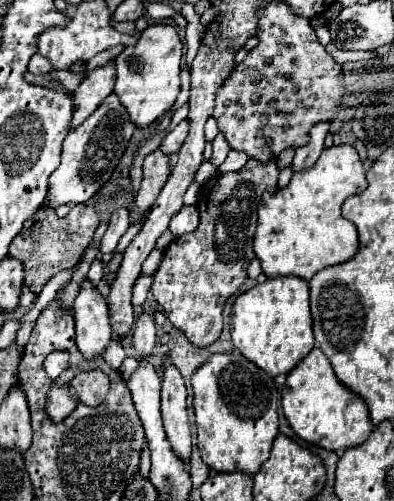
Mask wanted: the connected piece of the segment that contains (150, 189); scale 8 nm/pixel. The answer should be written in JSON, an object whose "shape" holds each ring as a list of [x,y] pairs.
{"shape":[[[158,148],[144,158],[142,168],[144,168],[144,178],[142,178],[142,186],[136,194],[136,208],[134,208],[134,212],[130,212],[132,222],[138,220],[144,214],[144,210],[148,210],[152,206],[152,202],[158,198],[160,190],[168,182],[170,158]]]}

